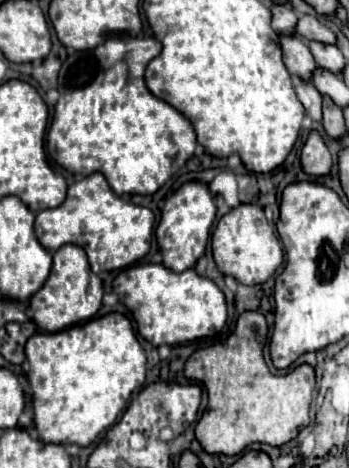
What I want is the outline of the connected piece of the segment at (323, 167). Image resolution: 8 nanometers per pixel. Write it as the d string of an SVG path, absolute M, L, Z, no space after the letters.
M311 132L305 146L303 146L301 166L303 166L305 174L315 176L315 178L327 176L331 172L331 166L333 166L331 154L329 154L325 142L321 140L321 136L317 132Z

